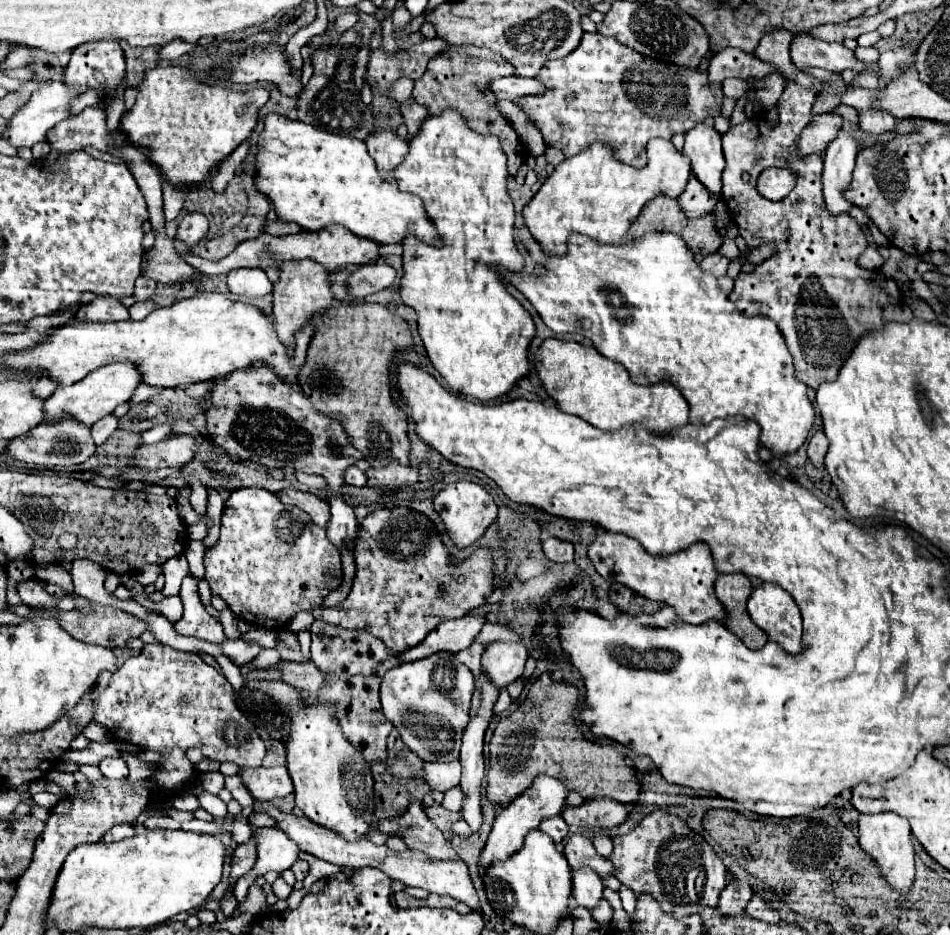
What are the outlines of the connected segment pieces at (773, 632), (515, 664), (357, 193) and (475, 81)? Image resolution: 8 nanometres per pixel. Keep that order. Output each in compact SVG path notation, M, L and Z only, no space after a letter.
M761 584L747 602L753 622L777 642L787 654L799 654L801 646L801 614L795 600L777 584Z
M491 642L481 656L483 674L497 686L505 688L523 674L527 650L521 642Z
M265 114L263 116L265 128L259 134L259 148L255 154L255 188L265 194L275 214L281 222L297 222L303 230L321 230L327 224L341 224L347 226L353 234L373 238L381 244L395 244L403 242L407 234L407 226L413 224L419 240L441 246L441 240L437 238L437 232L433 224L427 222L425 208L421 200L413 194L397 190L395 180L381 180L377 166L373 158L367 152L365 142L349 138L349 136L337 136L331 132L323 132L313 128L311 124L305 124L301 120L289 120L281 114Z
M451 46L429 60L425 74L419 80L415 80L413 98L417 104L425 106L433 116L441 114L447 108L453 108L465 118L471 130L479 134L495 134L501 142L503 152L507 154L507 170L511 176L515 176L519 166L527 158L527 150L521 146L511 124L497 112L493 92L489 92L487 88L493 78L511 76L511 74L513 74L513 68L509 68L507 62L497 52L489 52L485 48L475 48L475 46L467 46L467 48Z

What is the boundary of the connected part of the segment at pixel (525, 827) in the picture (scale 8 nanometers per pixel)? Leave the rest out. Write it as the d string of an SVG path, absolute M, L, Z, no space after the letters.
M537 776L535 782L521 796L517 796L509 806L505 806L501 810L501 814L495 818L493 830L489 832L487 844L485 844L485 848L481 852L481 858L479 858L479 868L487 870L489 866L493 866L497 862L509 860L523 846L527 832L537 830L541 820L557 816L561 812L561 808L565 804L565 798L567 798L567 792L569 790L567 790L565 784L561 784L561 780L547 778L547 776Z

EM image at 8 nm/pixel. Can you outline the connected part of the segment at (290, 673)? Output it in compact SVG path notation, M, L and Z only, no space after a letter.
M279 660L277 664L269 666L269 670L279 670L283 676L281 680L303 690L305 694L313 696L321 686L323 686L323 678L321 678L321 670L317 670L317 666L313 666L313 662L287 662L287 660Z

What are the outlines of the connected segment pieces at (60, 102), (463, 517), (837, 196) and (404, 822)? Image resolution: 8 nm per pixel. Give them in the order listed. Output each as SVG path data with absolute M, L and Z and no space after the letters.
M61 80L41 84L41 88L31 96L31 100L21 110L17 110L15 116L11 116L7 120L7 126L1 134L1 138L7 140L9 144L13 144L15 148L21 148L21 146L31 148L37 142L45 142L45 134L57 122L69 118L69 100L75 96L79 96L79 90L73 90L73 86L65 86L65 82L61 82Z
M467 480L445 486L433 498L433 506L441 514L441 518L443 518L447 536L461 550L471 546L471 544L475 544L485 534L485 530L497 520L497 504L493 502L493 498L479 484L473 484L473 482L467 482Z
M841 130L839 138L835 138L835 142L829 144L823 156L825 160L823 196L825 206L831 214L843 214L851 208L851 202L843 198L843 192L849 188L857 152L859 152L857 142L845 130Z
M419 802L407 808L401 818L381 820L377 830L389 836L399 836L411 850L419 850L433 858L457 858L453 846L443 838L443 834L425 816Z

